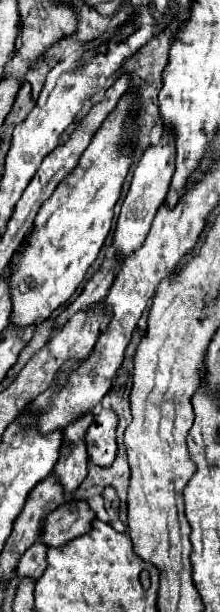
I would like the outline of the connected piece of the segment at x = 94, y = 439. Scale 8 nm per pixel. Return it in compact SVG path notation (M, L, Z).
M102 409L96 413L88 429L88 457L98 467L108 467L116 457L116 425L118 415L112 409Z

